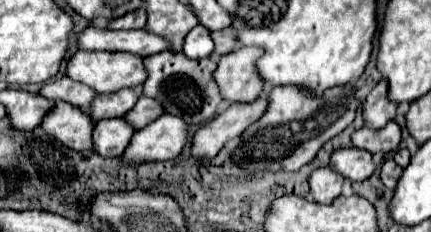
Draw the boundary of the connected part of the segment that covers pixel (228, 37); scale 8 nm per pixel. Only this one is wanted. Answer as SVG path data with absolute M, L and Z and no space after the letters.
M225 28L225 30L219 30L219 32L211 32L211 38L215 42L215 58L217 56L223 56L223 54L229 54L233 52L235 48L239 48L239 40L233 32L233 28Z

